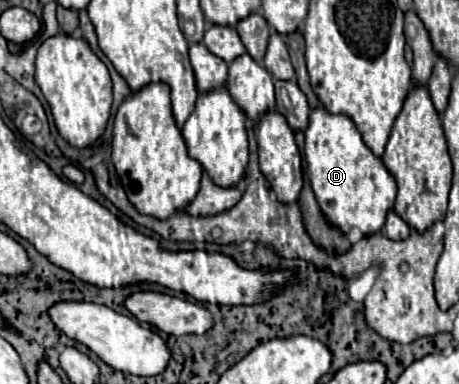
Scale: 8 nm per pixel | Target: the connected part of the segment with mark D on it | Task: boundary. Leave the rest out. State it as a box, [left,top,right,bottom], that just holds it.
[304,105,396,235]

